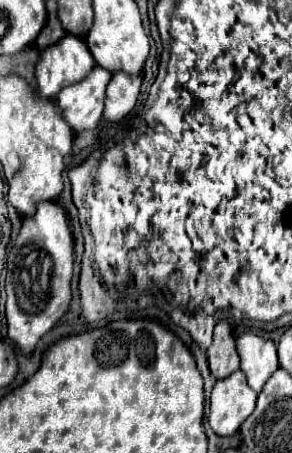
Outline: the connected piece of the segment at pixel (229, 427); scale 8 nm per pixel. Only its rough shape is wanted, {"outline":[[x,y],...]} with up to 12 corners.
{"outline":[[241,370],[217,380],[209,424],[233,436],[255,410]]}

